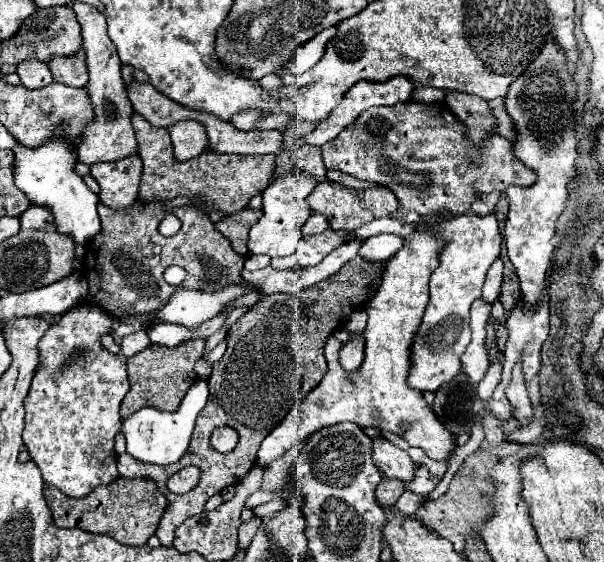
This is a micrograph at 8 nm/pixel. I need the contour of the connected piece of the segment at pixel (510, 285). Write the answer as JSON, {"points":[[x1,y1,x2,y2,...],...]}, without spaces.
{"points":[[503,240,501,246,500,260,504,262,504,282,502,282,502,290,500,290,500,302,504,304,506,310,510,310,510,306,516,302,518,294,520,294,520,282,516,276,516,270,512,266,512,262,508,260,507,249,505,241]]}

